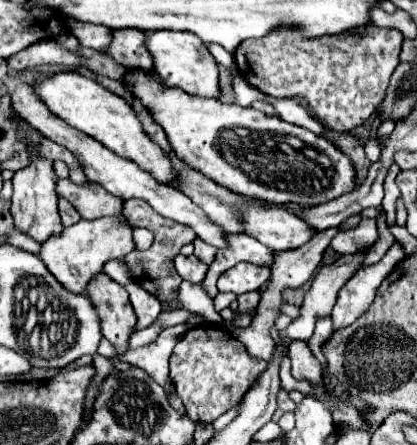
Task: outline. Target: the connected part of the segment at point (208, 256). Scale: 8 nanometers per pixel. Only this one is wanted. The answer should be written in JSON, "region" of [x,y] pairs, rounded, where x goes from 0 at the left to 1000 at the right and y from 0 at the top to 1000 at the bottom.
{"region":[[[468,533],[463,551],[468,551],[468,578],[477,578],[482,587],[492,587],[492,591],[501,596],[501,587],[511,587],[511,569],[516,569],[520,560],[516,560],[511,551],[501,551],[501,546],[482,542],[477,533]]]}

